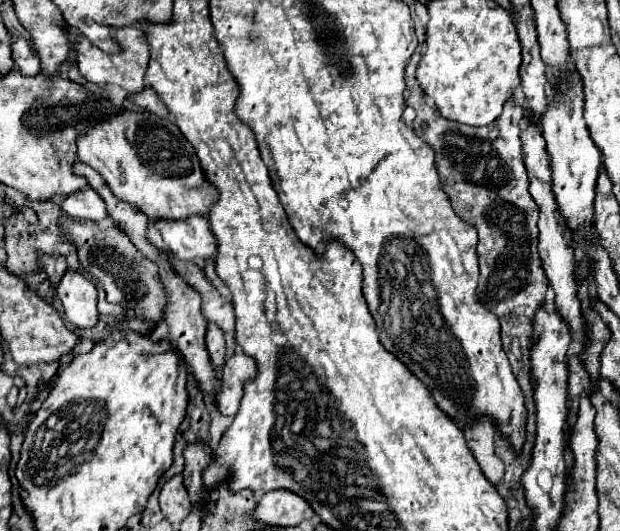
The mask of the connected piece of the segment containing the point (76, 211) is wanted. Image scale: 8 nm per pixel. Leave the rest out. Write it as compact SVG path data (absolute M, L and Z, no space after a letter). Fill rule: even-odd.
M83 188L83 190L75 192L75 194L69 194L61 202L61 208L71 218L79 218L79 220L95 220L95 222L101 222L101 220L107 218L103 200L91 188Z

